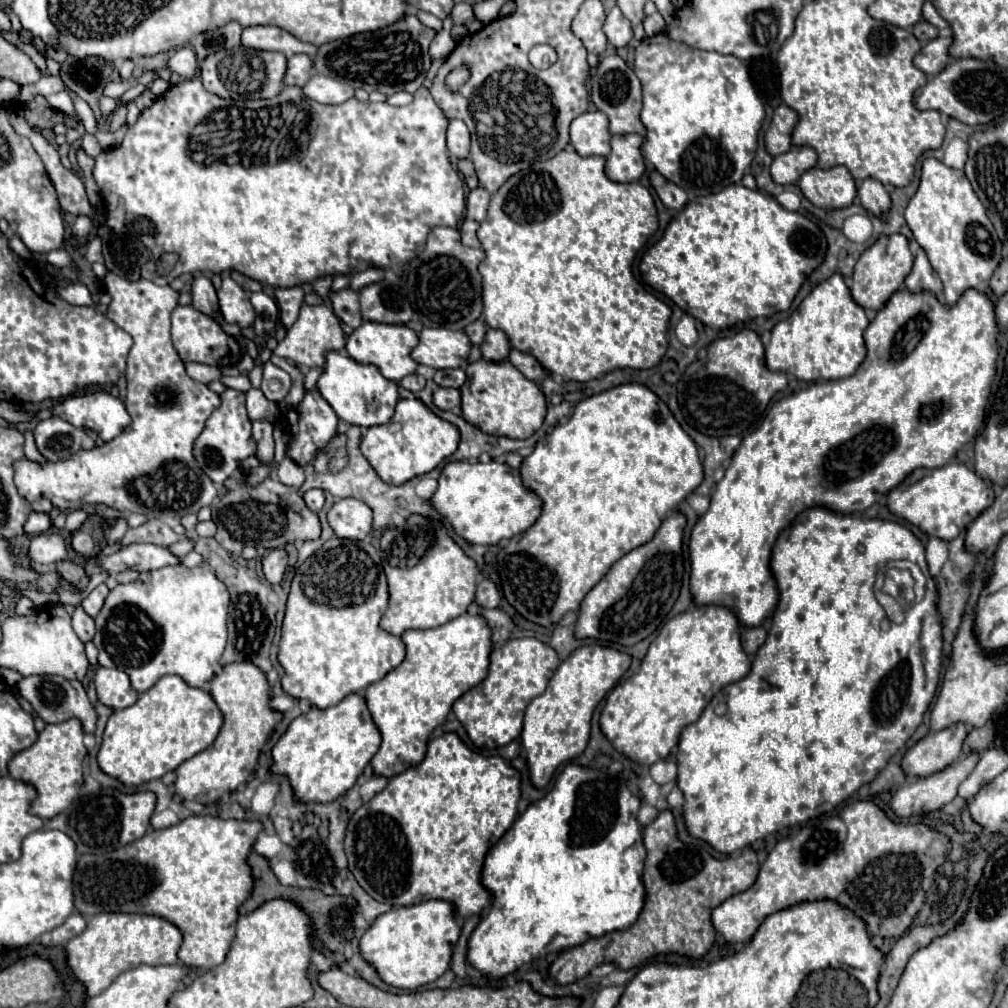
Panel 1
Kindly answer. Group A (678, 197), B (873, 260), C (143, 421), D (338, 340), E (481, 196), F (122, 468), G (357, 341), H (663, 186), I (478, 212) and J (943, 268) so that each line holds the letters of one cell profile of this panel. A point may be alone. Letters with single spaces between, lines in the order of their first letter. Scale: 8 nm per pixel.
A H
B
C F
D
E I
G
J

